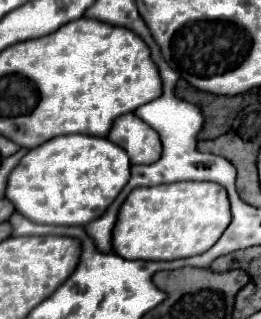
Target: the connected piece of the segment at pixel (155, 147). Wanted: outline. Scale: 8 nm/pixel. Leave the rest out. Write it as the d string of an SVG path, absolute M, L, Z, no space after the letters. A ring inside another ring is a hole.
M132 112L120 116L114 122L108 138L128 152L132 164L152 164L162 154L162 142L158 132L144 124Z

